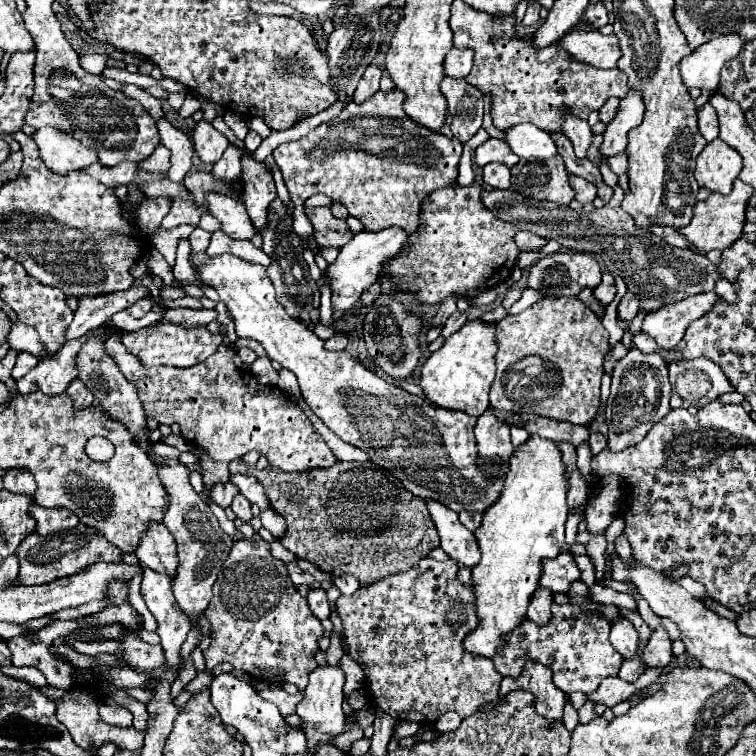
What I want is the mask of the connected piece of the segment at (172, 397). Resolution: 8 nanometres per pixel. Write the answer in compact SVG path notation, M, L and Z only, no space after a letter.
M118 334L105 341L105 348L112 352L126 380L138 388L146 416L168 426L172 422L180 424L184 438L206 452L202 456L206 494L210 494L208 490L212 484L228 482L228 462L250 450L258 450L270 466L284 472L330 468L338 462L322 436L312 428L304 410L282 390L258 384L250 372L244 374L234 364L232 348L220 346L204 364L192 368L140 368L136 358L128 356L126 348L120 346Z

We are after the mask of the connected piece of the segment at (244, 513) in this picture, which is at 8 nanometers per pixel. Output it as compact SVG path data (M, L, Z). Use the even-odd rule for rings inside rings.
M236 494L234 496L230 508L232 508L232 512L236 514L236 518L240 522L250 522L250 518L252 518L252 514L250 514L250 502L242 494Z

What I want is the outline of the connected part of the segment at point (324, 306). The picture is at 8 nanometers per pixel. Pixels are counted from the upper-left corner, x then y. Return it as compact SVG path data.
M322 286L320 288L321 296L320 296L320 318L319 322L324 325L332 325L334 310L331 303L331 289L328 286Z

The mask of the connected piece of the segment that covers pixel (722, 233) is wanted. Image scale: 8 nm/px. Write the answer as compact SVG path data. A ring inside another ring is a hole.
M734 180L734 188L728 196L722 194L710 194L706 202L698 202L694 208L694 218L686 228L680 228L680 234L692 240L696 246L696 252L710 252L710 250L726 250L730 248L738 238L742 238L742 228L746 222L746 204L750 202L754 194L754 188L744 184L742 180Z

